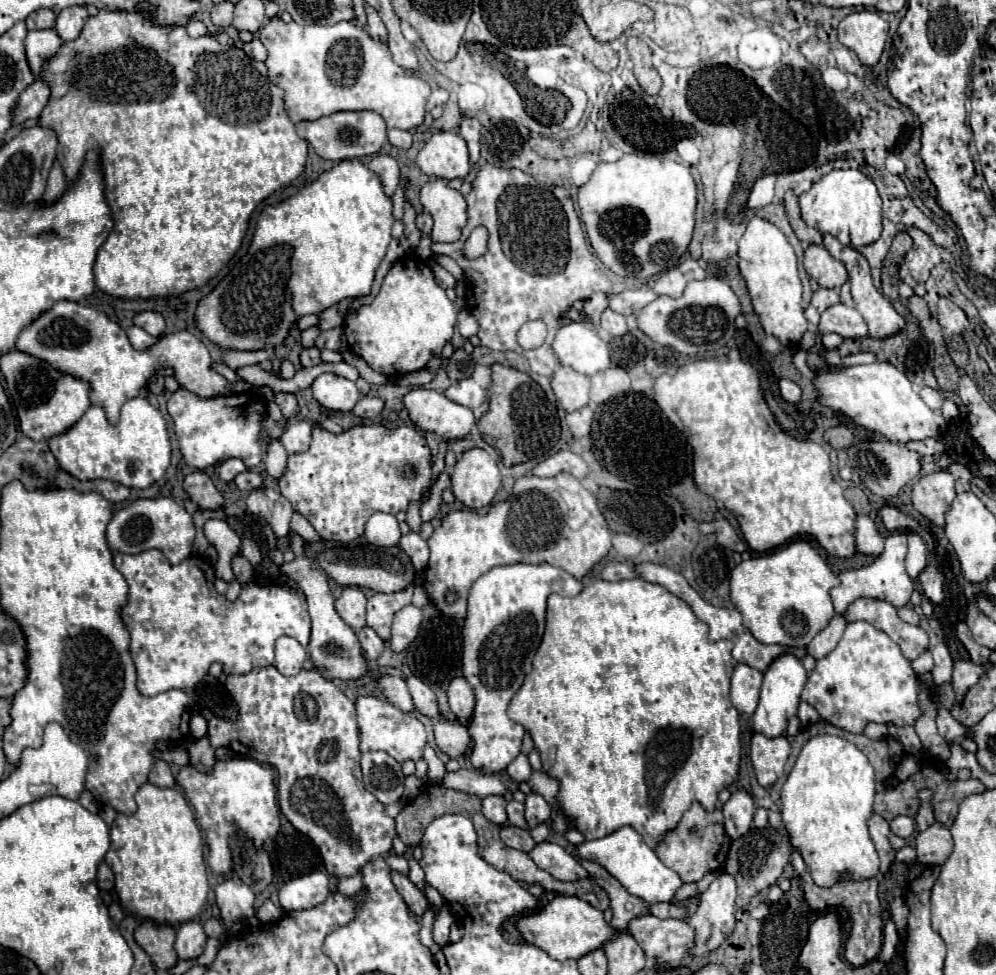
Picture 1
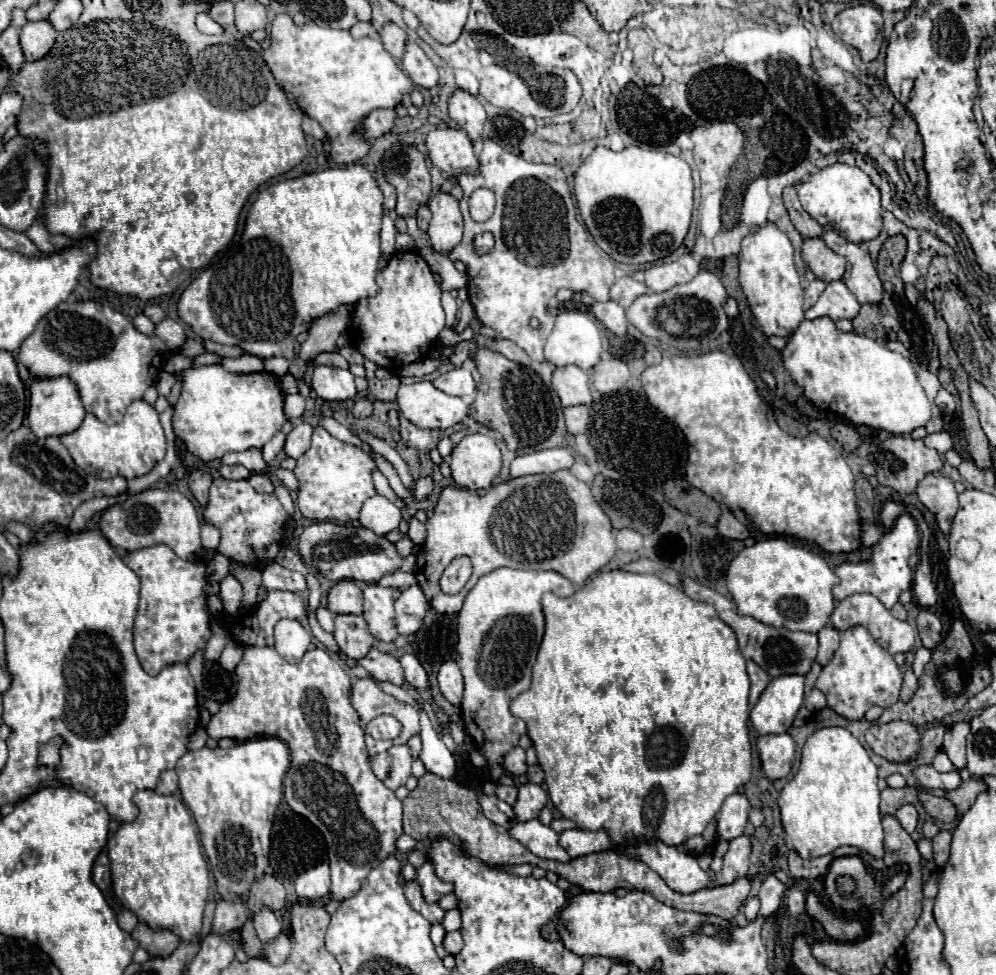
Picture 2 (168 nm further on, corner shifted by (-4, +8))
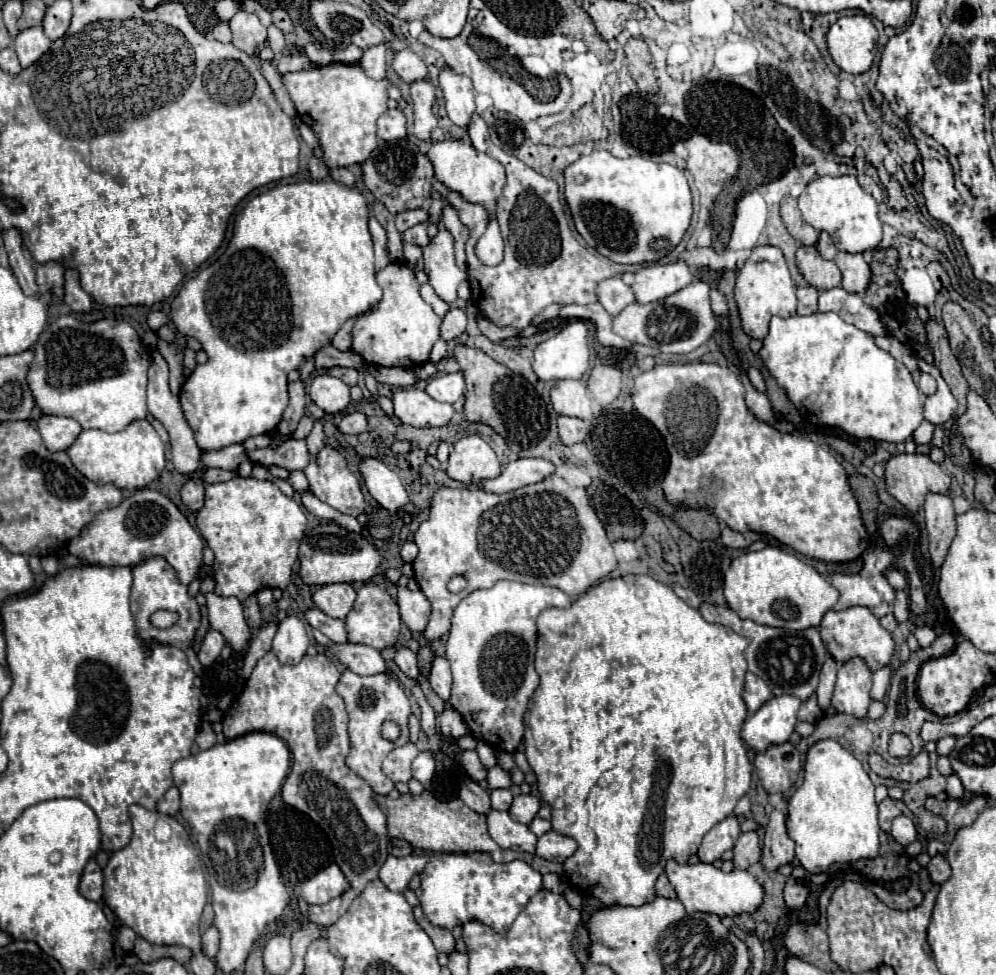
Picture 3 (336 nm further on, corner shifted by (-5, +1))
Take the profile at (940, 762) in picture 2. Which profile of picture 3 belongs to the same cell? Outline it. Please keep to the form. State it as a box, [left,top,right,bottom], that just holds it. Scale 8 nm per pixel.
[946,775,966,799]

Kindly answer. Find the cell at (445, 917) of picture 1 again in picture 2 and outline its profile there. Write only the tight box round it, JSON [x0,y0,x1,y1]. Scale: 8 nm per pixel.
[443,930,463,954]

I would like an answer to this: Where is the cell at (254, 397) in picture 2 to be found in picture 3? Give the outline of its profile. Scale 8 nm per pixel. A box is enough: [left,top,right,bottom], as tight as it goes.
[172,181,382,451]

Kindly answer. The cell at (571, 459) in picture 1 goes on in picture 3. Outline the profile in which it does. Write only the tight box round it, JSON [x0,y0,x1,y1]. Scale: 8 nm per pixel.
[480,459,554,495]

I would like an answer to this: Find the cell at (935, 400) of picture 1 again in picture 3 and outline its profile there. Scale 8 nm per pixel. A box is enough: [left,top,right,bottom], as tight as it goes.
[918,373,936,395]

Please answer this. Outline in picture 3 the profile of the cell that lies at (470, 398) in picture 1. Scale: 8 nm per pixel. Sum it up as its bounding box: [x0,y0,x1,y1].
[426,373,466,403]

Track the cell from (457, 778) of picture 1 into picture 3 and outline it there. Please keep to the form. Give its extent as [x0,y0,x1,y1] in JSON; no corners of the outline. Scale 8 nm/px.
[412,751,436,785]

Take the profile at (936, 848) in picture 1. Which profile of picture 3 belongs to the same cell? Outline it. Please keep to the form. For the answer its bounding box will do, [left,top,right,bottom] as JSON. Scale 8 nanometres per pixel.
[928,855,950,885]

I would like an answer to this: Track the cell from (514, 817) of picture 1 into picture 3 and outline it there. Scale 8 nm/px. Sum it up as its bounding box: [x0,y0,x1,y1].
[490,789,512,811]

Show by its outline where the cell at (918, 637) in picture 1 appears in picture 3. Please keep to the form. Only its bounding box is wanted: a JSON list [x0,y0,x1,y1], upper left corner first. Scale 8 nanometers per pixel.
[820,607,894,671]

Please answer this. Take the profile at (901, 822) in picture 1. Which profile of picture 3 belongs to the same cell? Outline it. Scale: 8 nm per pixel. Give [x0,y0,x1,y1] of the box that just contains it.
[890,815,916,845]

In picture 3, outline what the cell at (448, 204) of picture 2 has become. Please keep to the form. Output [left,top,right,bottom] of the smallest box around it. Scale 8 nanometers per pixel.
[422,231,466,303]

